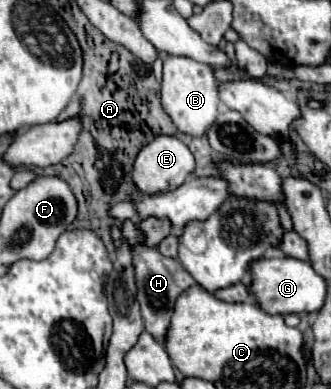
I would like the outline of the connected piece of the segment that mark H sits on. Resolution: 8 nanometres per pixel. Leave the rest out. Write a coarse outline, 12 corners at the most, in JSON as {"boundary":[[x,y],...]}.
{"boundary":[[137,221],[131,247],[145,331],[163,341],[177,297],[195,279],[179,259],[147,247]]}

